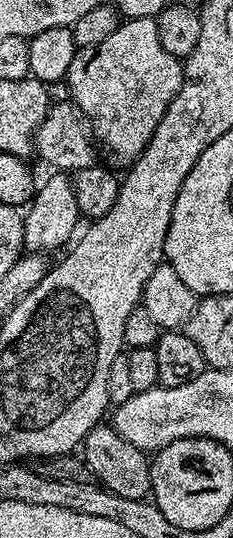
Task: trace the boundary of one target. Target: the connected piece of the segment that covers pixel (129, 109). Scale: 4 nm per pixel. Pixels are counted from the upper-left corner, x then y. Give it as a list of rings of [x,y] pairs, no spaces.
[[[155,17],[123,19],[117,30],[108,34],[108,38],[104,38],[104,42],[100,42],[93,51],[88,48],[78,49],[72,58],[72,66],[68,70],[64,84],[65,87],[70,87],[69,99],[82,113],[93,139],[106,147],[107,154],[116,163],[126,166],[137,160],[139,154],[148,146],[156,126],[160,126],[164,110],[168,110],[172,98],[176,98],[182,85],[183,67],[183,61],[179,57],[164,50]]]

